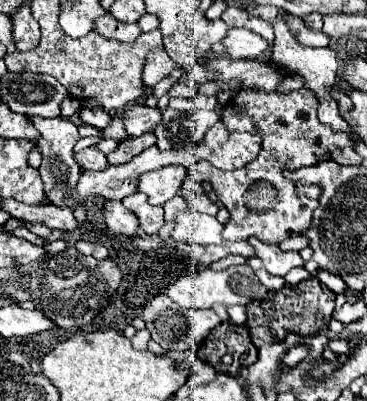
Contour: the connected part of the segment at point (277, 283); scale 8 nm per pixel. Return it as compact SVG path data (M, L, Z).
M259 268L255 274L257 274L257 278L261 280L261 284L263 284L265 288L269 288L269 290L281 290L281 288L285 286L285 280L283 280L281 276L269 274L265 268Z

